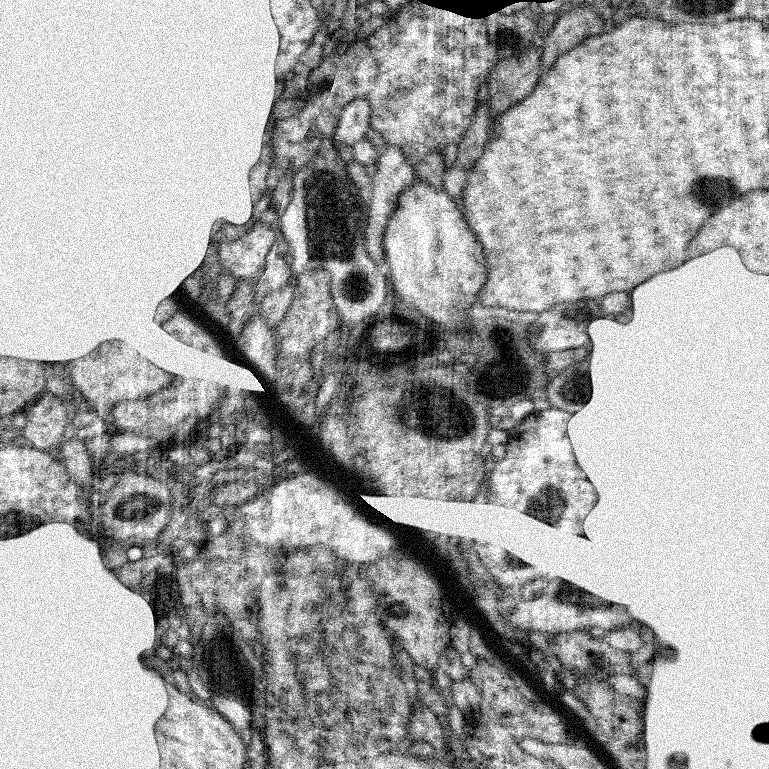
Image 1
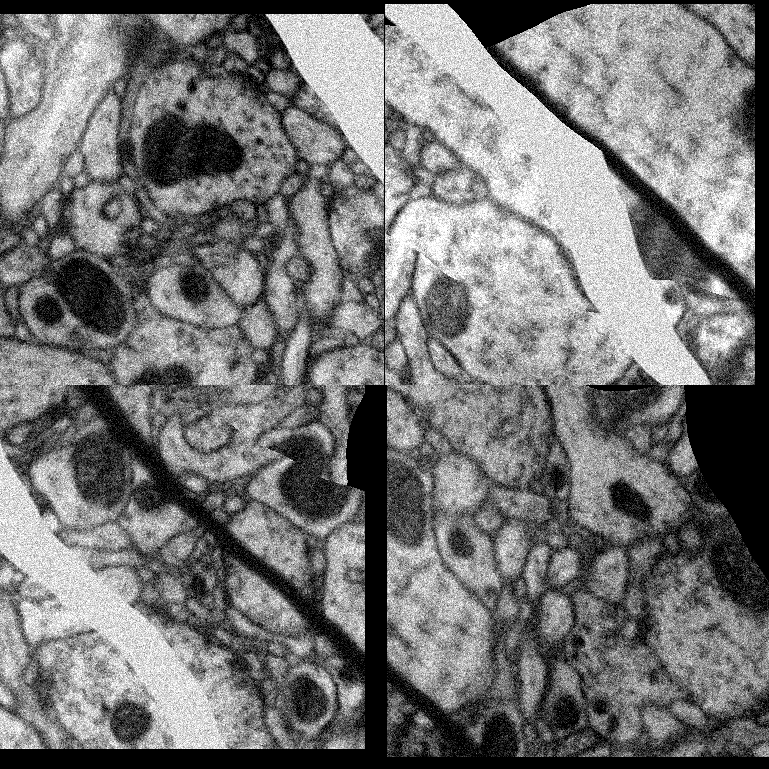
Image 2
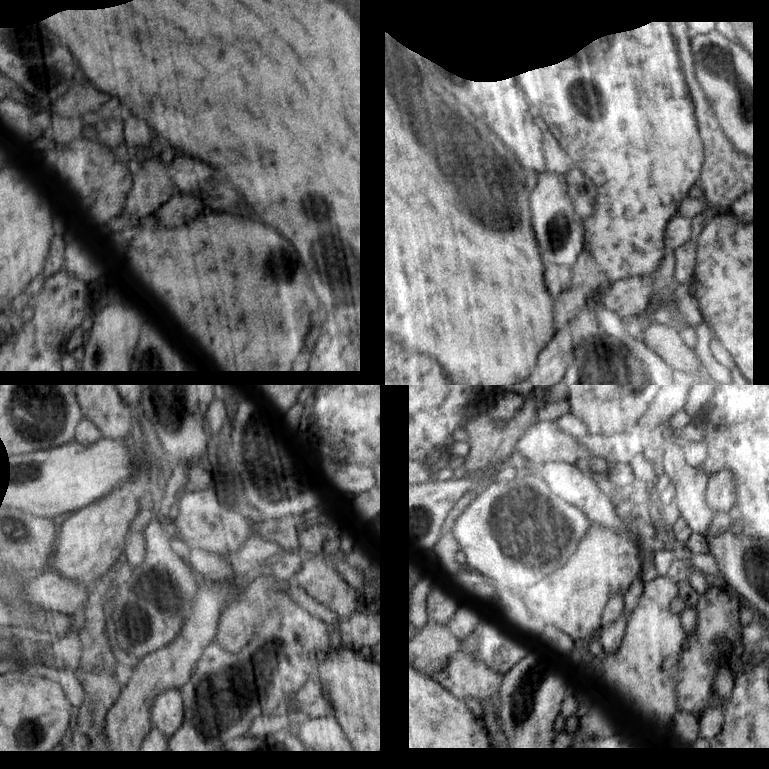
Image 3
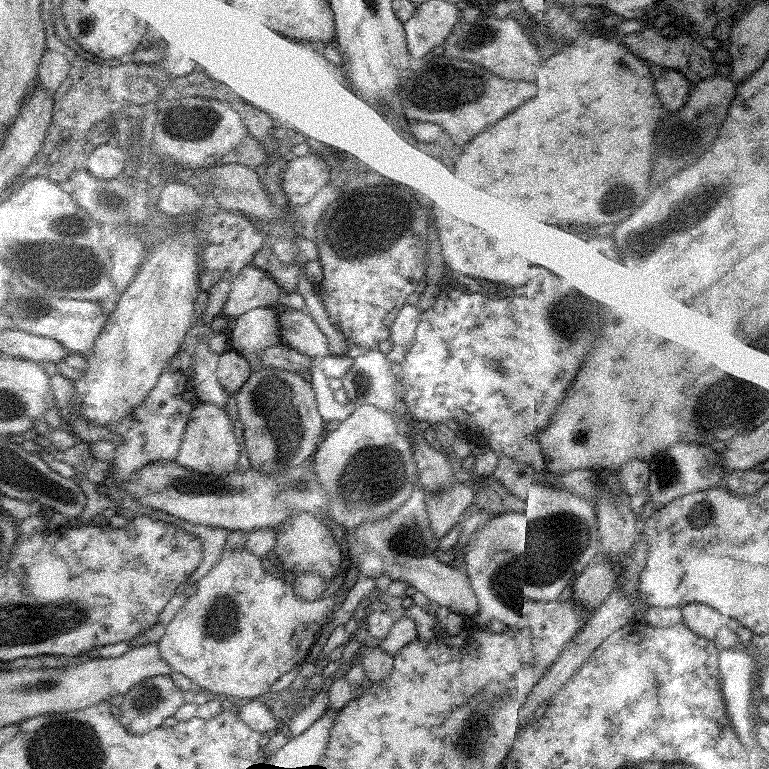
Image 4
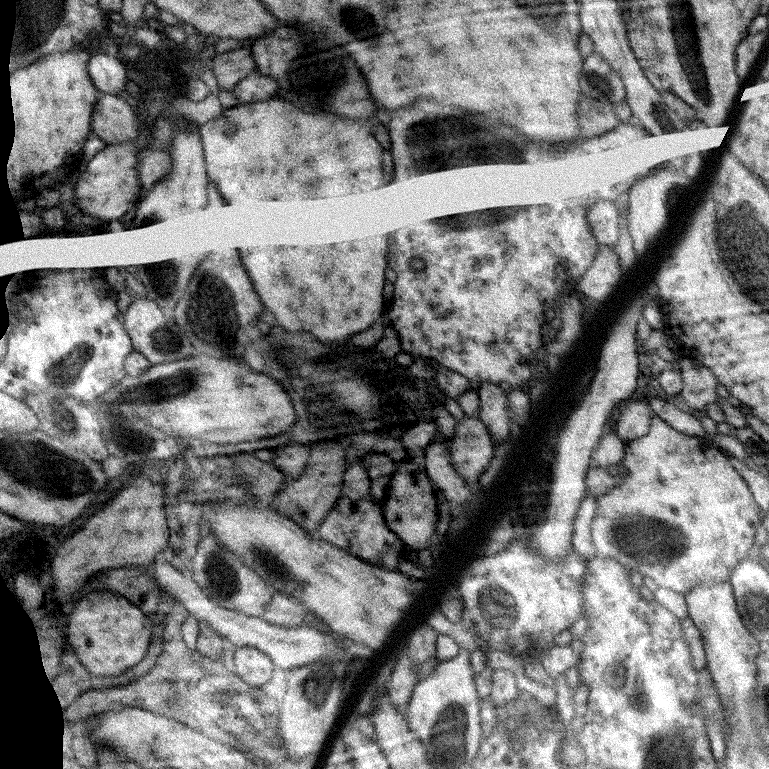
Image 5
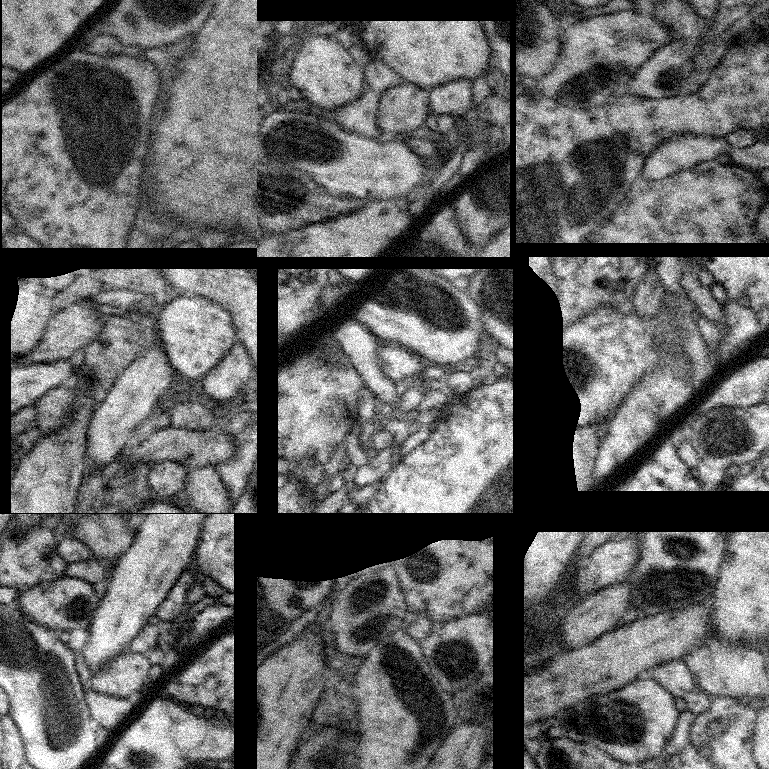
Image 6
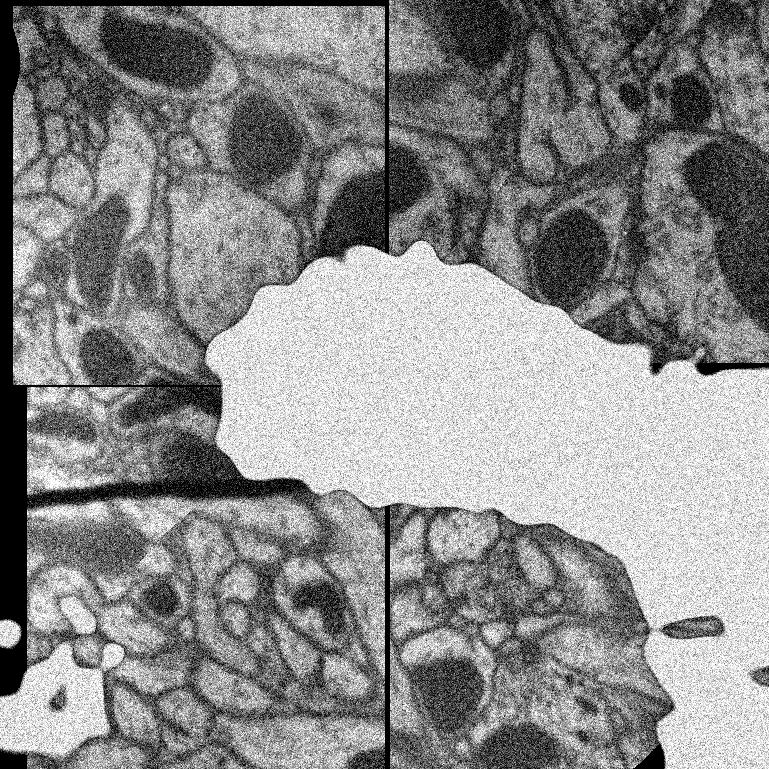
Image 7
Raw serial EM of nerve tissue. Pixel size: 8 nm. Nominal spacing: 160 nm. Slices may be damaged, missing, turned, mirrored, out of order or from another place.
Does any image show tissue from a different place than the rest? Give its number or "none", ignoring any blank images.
1

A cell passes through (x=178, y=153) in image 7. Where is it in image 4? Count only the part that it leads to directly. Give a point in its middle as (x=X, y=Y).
(x=672, y=91)

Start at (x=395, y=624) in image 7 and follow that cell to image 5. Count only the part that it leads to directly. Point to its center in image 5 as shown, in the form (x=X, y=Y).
(x=405, y=678)

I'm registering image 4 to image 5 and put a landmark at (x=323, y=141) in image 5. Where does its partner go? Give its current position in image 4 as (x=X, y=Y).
(x=605, y=162)

